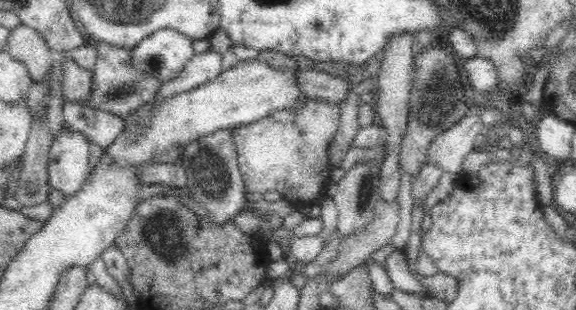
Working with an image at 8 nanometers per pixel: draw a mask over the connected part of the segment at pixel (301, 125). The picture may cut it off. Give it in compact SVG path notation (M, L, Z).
M307 99L274 110L268 116L233 129L237 161L245 188L253 192L278 191L295 208L312 205L331 184L330 143L340 124L338 102Z

